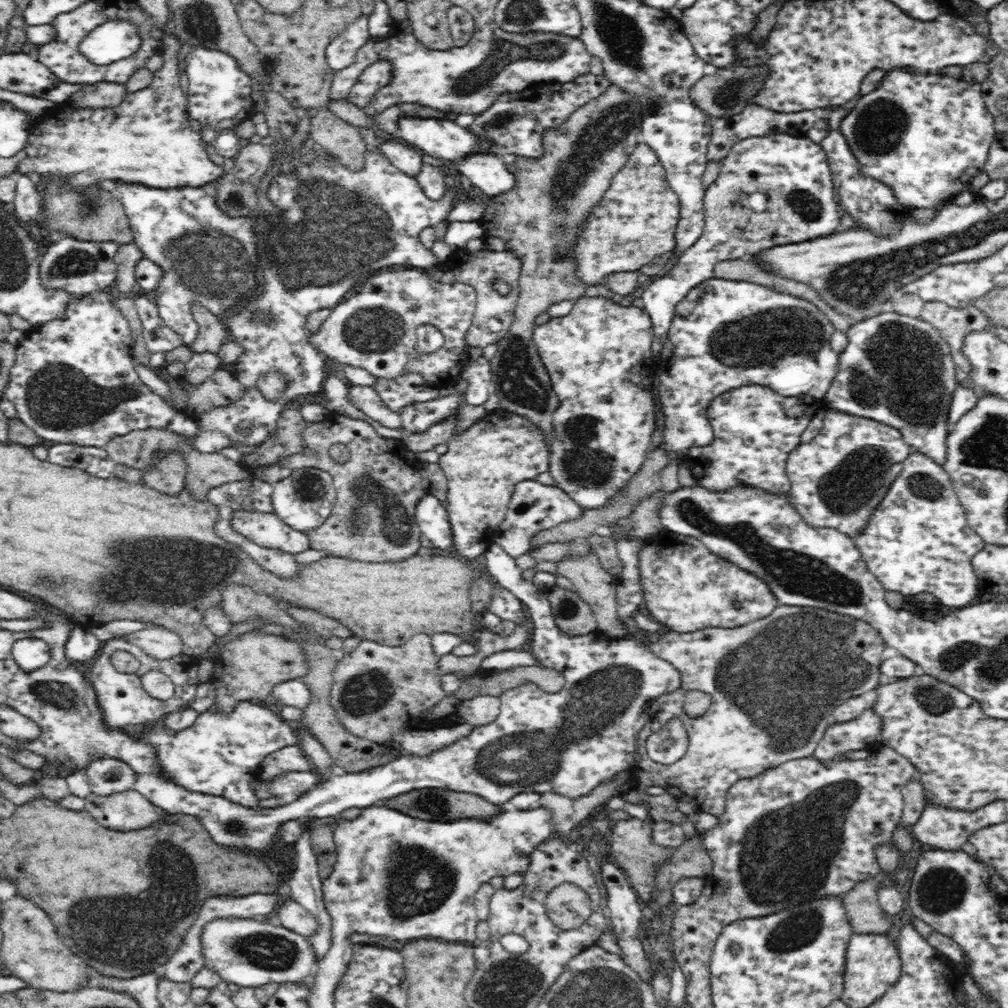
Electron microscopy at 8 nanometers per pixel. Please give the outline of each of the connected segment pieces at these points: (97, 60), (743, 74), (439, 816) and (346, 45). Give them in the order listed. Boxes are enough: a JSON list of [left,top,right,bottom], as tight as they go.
[[78,20,140,66],[691,65,768,117],[371,788,502,822],[325,15,371,71]]

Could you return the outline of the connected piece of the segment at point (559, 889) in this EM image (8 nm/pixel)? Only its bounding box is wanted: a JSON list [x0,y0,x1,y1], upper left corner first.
[545,883,590,931]

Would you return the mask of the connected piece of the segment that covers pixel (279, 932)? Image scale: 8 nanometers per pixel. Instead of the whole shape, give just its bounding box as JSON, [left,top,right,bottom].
[200,918,317,988]

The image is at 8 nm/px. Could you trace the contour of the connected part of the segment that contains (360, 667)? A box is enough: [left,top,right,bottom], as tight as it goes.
[331,634,445,746]

